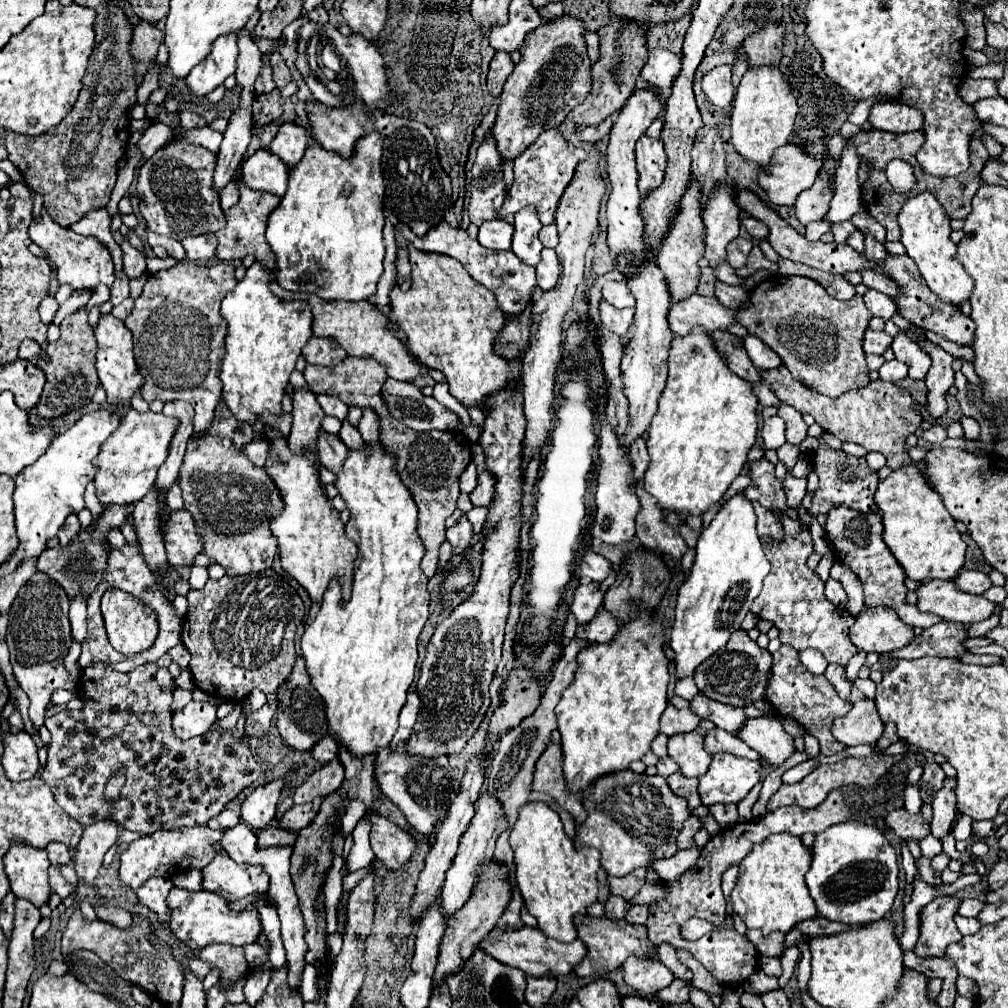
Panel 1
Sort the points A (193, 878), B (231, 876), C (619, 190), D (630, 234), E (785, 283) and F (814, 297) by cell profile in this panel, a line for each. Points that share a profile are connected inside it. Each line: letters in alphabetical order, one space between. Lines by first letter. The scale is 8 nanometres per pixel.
A
B
C D
E F

